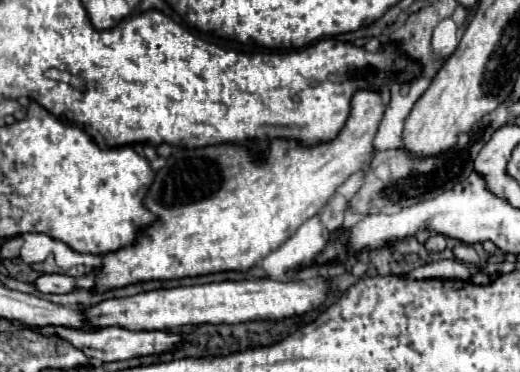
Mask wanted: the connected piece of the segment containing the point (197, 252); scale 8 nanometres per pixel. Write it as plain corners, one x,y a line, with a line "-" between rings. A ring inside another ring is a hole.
357,91
351,105
351,115
341,133
329,141
313,147
301,147
295,141
273,139
265,161
257,161
245,145
211,145
201,149
177,149
155,173
143,207
155,215
155,223
143,229
135,243
101,255
101,269
93,269
93,293
121,289
143,281
171,281
183,277
199,277
221,271
249,271
263,257
283,245
309,217
317,215
321,207
333,197
335,189
373,155
373,137
383,117
385,105
379,93

